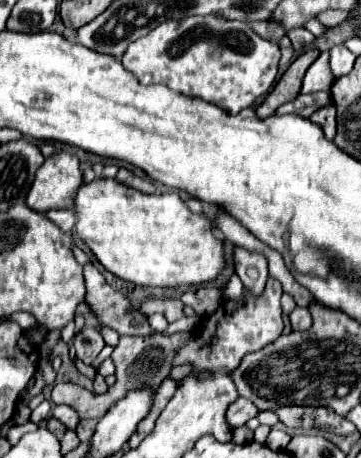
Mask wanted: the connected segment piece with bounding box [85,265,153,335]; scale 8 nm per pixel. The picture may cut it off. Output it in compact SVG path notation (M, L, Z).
M85 265L85 285L87 285L85 301L91 305L99 323L117 329L119 335L153 333L147 317L139 315L139 311L131 305L129 297L123 291L107 285L105 277L99 273L95 265Z

